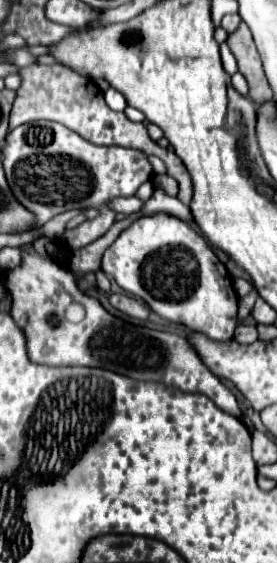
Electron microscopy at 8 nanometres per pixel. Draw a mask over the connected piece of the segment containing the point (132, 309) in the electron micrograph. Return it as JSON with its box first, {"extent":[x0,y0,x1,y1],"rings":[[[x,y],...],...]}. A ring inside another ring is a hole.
{"extent":[110,294,148,320],"rings":[[[110,294],[110,304],[112,304],[116,310],[120,310],[120,312],[132,316],[132,318],[140,318],[140,320],[146,320],[146,318],[148,318],[148,308],[142,306],[138,300],[128,298],[128,296],[124,296],[124,294],[122,294],[122,296]]]}

